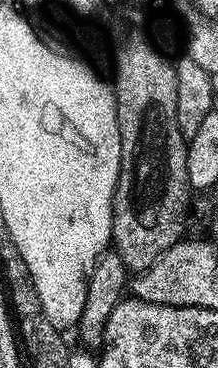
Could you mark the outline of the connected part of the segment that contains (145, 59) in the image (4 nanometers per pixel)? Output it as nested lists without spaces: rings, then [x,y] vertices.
[[[147,46],[119,54],[119,106],[147,106],[147,110],[135,110],[135,114],[119,110],[119,114],[123,114],[126,139],[121,144],[121,168],[119,182],[115,186],[111,237],[114,249],[131,272],[147,270],[181,238],[177,226],[184,223],[189,210],[187,201],[193,197],[187,167],[188,139],[175,130],[175,74],[171,74],[171,66],[167,66],[170,60],[163,62],[163,52],[147,50]]]

